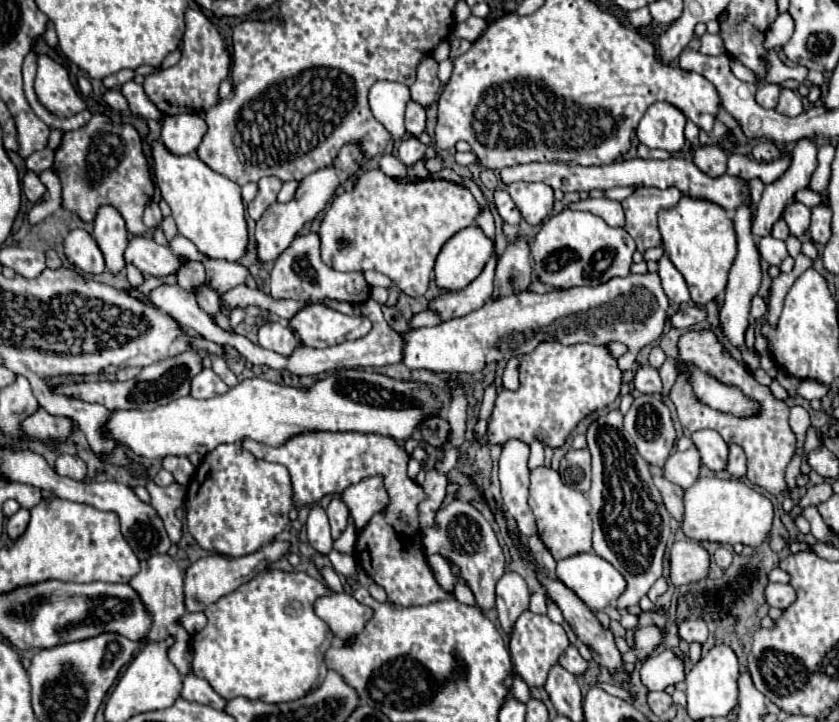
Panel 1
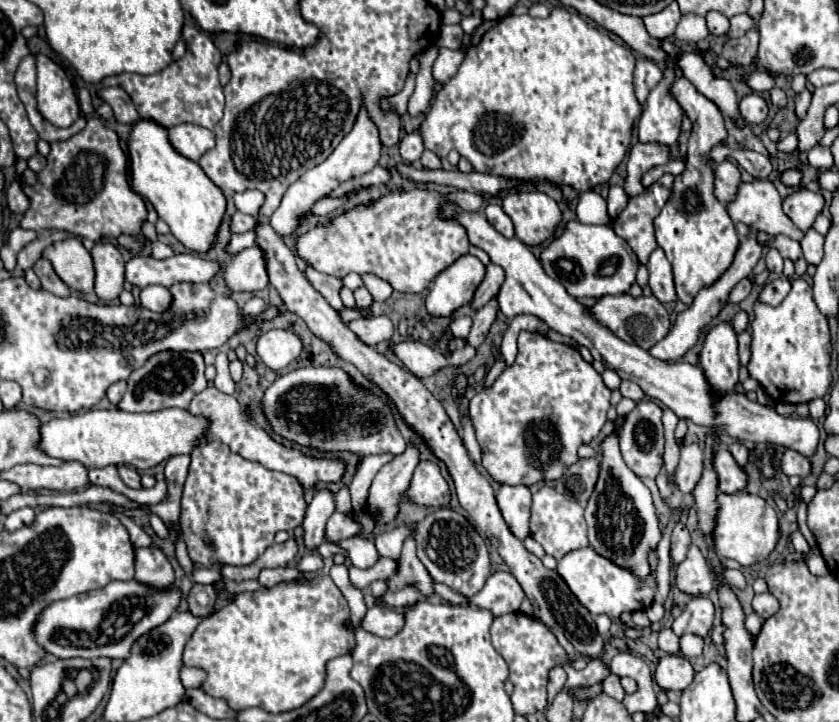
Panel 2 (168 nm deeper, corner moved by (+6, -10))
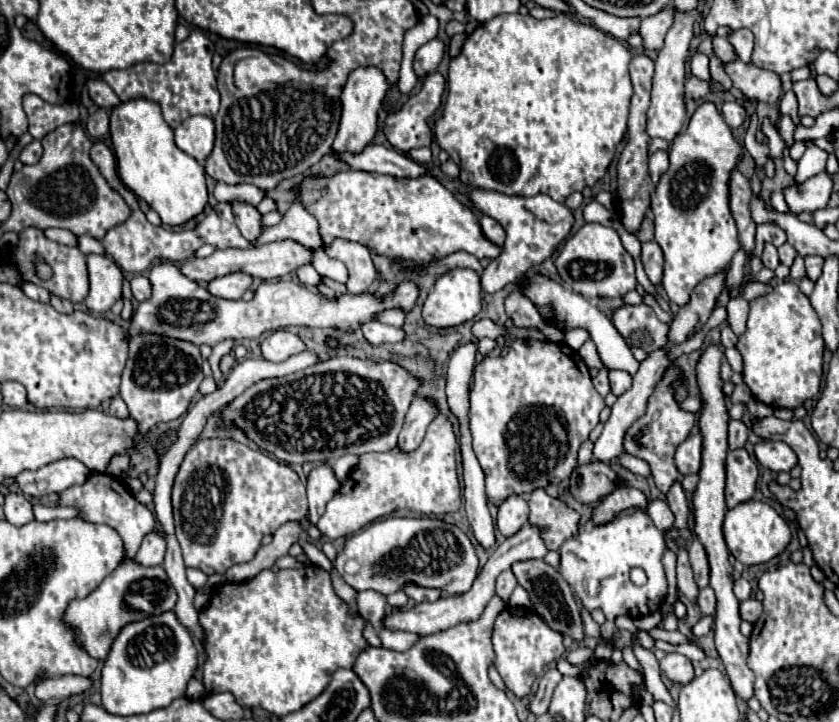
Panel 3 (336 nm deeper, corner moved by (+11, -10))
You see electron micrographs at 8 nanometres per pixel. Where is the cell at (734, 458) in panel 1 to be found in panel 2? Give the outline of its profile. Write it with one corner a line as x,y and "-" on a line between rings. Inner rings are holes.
734,441
734,443
730,443
730,453
734,455
734,459
744,467
746,463
748,463
748,455
750,455
750,451
748,451
748,447
746,445
742,445
742,443
738,443
738,441

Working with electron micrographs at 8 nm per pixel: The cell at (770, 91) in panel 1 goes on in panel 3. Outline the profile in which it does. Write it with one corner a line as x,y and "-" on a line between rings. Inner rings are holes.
739,101
725,103
723,109
721,109
721,113
723,113
723,119
725,119
725,123
729,127
741,127
749,119
747,107
743,103
739,103

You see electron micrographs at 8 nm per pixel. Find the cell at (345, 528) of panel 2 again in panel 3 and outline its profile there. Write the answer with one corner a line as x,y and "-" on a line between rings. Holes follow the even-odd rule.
439,415
427,427
423,443
413,453
399,453
399,449
379,455
361,455
357,469
349,473
337,495
327,503
327,511
319,519
319,531
329,537
349,537
397,509
409,509
419,516
439,515
457,511
461,505
461,489
455,473
457,437
447,417

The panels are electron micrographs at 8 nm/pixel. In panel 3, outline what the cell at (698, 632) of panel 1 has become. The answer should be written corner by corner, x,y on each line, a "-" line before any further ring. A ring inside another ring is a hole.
705,587
703,591
699,591
697,607
701,609
703,617
713,617
715,615
715,593
711,591
711,587

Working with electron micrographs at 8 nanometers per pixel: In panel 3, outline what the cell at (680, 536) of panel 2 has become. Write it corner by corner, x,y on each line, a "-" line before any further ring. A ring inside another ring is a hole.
679,547
677,549
677,587
679,591
695,601
695,595
699,593
699,589
695,587
695,581
693,581
693,571
691,571
691,565
689,565
689,559
687,559
687,549
685,547

